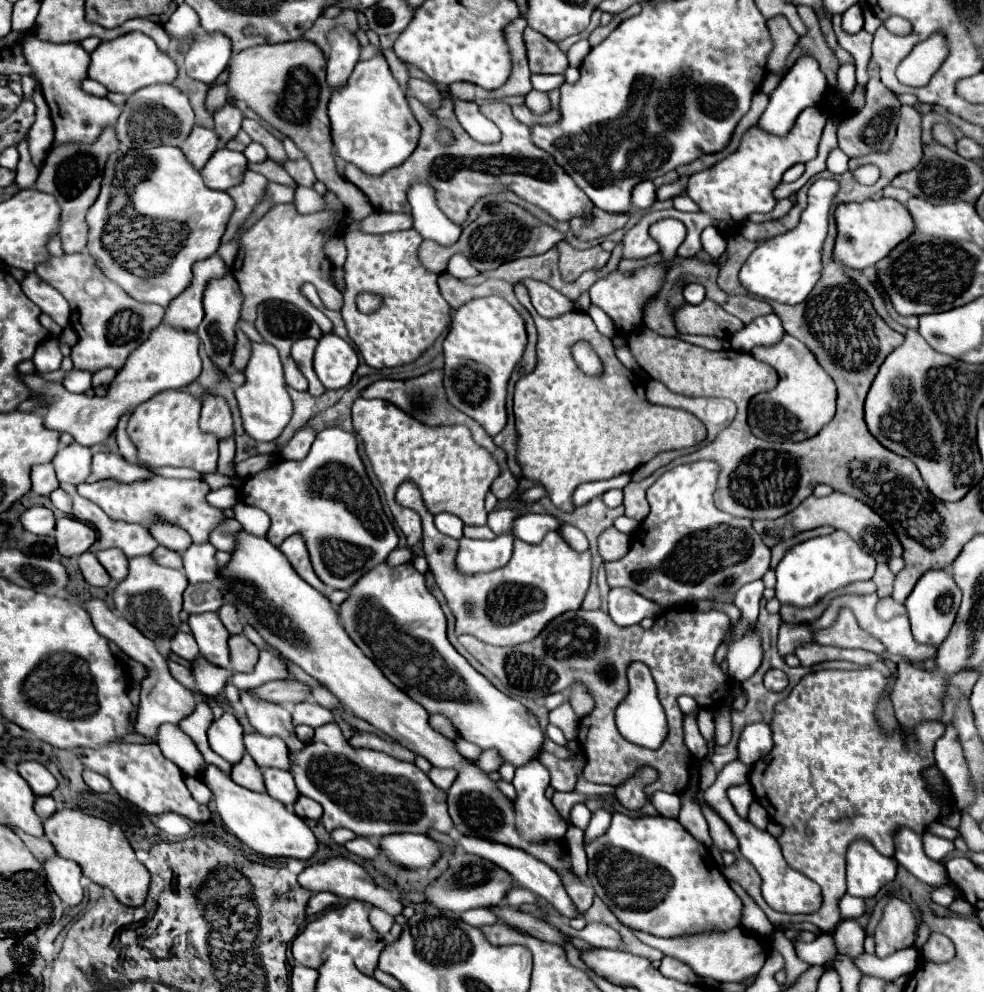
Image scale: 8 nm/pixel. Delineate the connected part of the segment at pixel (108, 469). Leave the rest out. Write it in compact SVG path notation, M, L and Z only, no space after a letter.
M96 453L92 457L92 475L86 479L88 483L104 481L104 479L114 479L120 483L136 483L136 481L146 481L148 477L154 477L156 473L128 463L122 455L118 453Z

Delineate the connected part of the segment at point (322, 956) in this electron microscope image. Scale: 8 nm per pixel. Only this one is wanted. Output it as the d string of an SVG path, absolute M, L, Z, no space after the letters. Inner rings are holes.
M350 901L344 907L336 907L336 909L328 909L326 913L322 913L318 919L310 921L304 931L292 941L292 955L296 965L304 965L304 967L312 967L318 969L324 961L326 961L326 949L334 945L342 945L342 947L350 947L350 955L356 963L356 967L364 973L364 975L372 975L374 969L378 967L378 957L386 947L386 939L376 933L376 929L372 929L370 921L368 921L368 909L364 903L360 901Z

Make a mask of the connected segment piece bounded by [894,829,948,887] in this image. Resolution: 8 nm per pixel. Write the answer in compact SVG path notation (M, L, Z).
M900 829L896 833L896 853L894 859L902 857L902 867L906 867L916 879L930 887L942 887L948 881L946 869L942 863L932 861L922 851L922 835L916 835L910 829Z

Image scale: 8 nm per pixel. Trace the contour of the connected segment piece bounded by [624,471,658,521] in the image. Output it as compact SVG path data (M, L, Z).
M658 471L654 475L650 475L648 479L640 481L640 483L630 483L624 489L624 507L626 507L626 515L630 519L636 521L644 521L650 513L650 505L646 501L646 489L658 479Z

